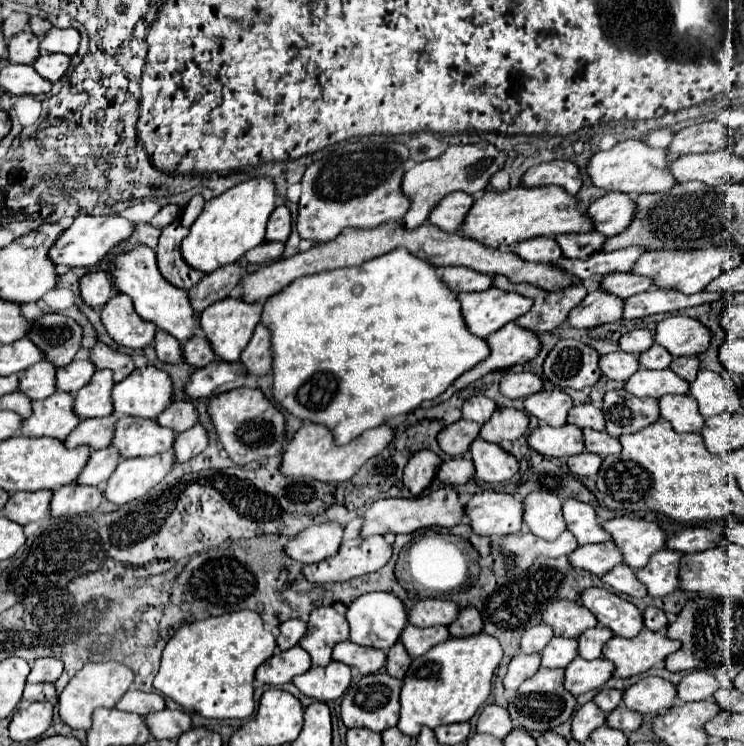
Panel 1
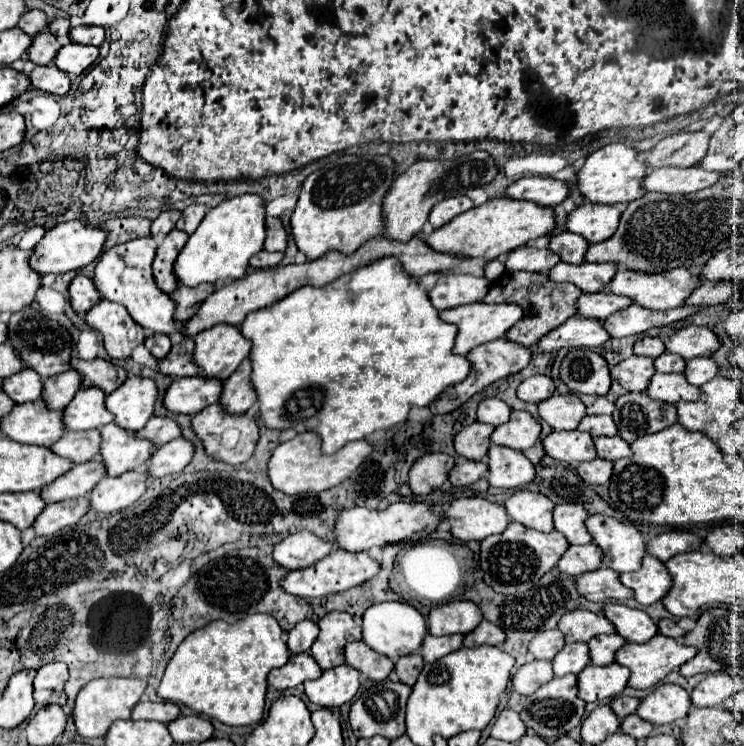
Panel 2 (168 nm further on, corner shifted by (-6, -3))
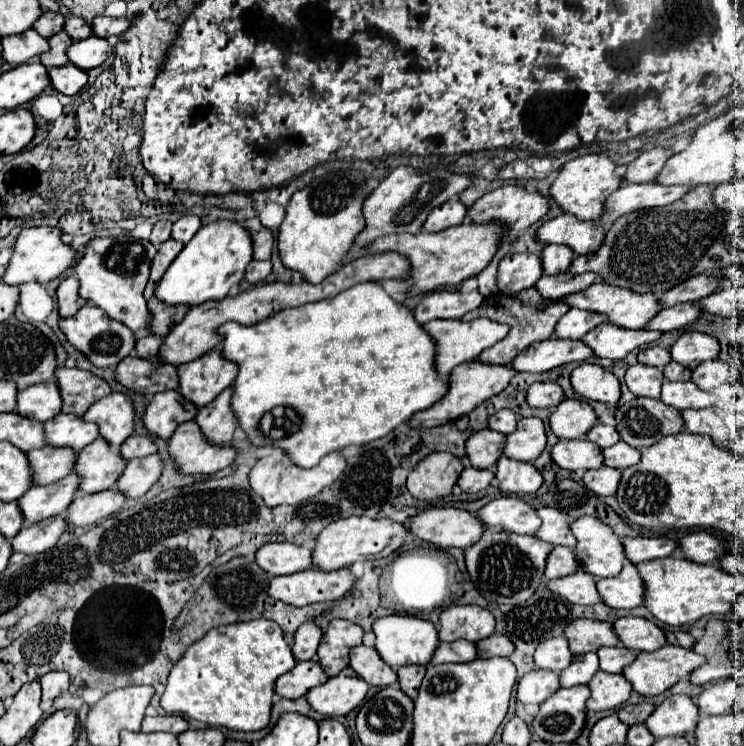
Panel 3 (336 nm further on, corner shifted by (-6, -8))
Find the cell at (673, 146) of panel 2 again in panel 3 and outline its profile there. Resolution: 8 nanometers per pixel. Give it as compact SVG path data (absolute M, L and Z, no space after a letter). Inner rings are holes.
M653 147L653 149L643 151L635 161L631 161L627 165L627 173L623 175L625 181L629 181L629 183L653 181L661 173L665 161L671 155L675 155L675 153L671 149L667 149L667 147Z

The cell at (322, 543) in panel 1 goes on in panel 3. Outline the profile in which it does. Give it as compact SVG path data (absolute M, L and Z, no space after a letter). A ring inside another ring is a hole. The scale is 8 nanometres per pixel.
M283 541L283 543L265 543L257 551L257 563L271 575L291 575L313 567L313 557L311 549Z

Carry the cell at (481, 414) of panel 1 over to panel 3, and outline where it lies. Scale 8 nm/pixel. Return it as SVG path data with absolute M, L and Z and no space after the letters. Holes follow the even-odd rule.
M501 409L489 417L489 429L505 433L505 435L515 431L515 423L517 423L517 415L509 409Z

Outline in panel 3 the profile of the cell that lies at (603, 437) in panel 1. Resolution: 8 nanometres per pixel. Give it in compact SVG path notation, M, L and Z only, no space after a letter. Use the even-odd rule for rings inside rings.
M619 441L619 443L615 443L615 445L607 447L607 449L603 449L601 453L603 453L603 457L605 457L603 463L605 463L607 467L615 467L615 469L631 467L631 465L635 465L635 463L639 461L639 457L641 457L641 453L639 453L637 449L625 445L623 441Z

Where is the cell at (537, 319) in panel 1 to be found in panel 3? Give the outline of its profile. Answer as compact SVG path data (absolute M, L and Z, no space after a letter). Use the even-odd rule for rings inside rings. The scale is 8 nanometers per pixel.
M529 287L529 289L523 289L515 295L507 295L507 293L495 293L491 297L487 297L475 311L469 311L465 317L461 317L463 321L469 321L469 319L477 319L477 317L487 317L491 321L497 321L497 323L507 323L511 329L509 333L499 341L495 343L493 347L485 349L479 359L485 361L485 363L491 363L491 365L509 365L527 345L535 343L535 341L543 341L543 339L549 339L555 331L555 325L557 321L567 313L569 305L565 301L551 301L551 299L545 299L537 293L535 287ZM537 305L545 305L545 309L539 309Z

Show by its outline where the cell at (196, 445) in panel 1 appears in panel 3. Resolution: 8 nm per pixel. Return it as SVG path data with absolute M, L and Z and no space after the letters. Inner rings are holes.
M147 455L141 459L133 459L127 463L125 473L117 479L117 487L127 495L127 497L141 497L145 495L153 483L161 477L163 471L163 461L159 455Z

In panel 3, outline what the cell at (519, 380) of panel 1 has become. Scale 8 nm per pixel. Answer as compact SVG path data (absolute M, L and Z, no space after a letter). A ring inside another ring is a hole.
M533 383L525 399L531 407L555 409L563 401L563 389L557 383Z

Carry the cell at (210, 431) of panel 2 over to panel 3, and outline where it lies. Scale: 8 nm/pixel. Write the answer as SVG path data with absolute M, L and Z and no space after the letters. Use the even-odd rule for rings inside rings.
M185 421L175 429L169 439L169 451L183 469L183 473L205 473L213 475L229 467L237 459L233 445L213 445L205 441L197 421Z

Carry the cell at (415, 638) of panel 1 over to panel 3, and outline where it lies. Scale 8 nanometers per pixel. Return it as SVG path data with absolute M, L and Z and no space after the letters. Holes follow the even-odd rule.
M457 639L453 643L439 643L439 647L433 653L431 663L439 665L439 663L465 663L465 661L473 661L477 657L477 649L475 643L469 643L465 639Z

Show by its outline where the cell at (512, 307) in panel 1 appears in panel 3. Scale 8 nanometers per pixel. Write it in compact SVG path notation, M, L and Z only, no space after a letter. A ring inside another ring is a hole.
M437 319L437 321L429 321L423 325L425 331L429 331L429 335L433 335L433 339L437 341L437 357L435 357L435 365L439 369L441 375L449 375L457 365L465 363L465 361L473 361L481 355L483 349L495 345L497 341L501 341L507 333L509 333L509 325L497 323L497 321L489 321L489 319L473 319L473 321L461 321L461 319Z

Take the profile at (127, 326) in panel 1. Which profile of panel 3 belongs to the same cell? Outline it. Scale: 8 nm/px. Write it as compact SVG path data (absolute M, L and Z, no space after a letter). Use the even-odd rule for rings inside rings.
M83 305L77 315L69 319L61 319L61 329L67 335L69 343L83 351L89 361L97 367L115 367L121 359L125 359L133 349L135 349L135 335L121 323L111 319L107 313L103 313L97 305Z

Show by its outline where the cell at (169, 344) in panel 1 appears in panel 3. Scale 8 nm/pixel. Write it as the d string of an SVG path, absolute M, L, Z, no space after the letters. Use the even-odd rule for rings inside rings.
M143 335L137 339L137 355L141 359L155 359L159 349L163 345L163 337L157 337L157 335Z

